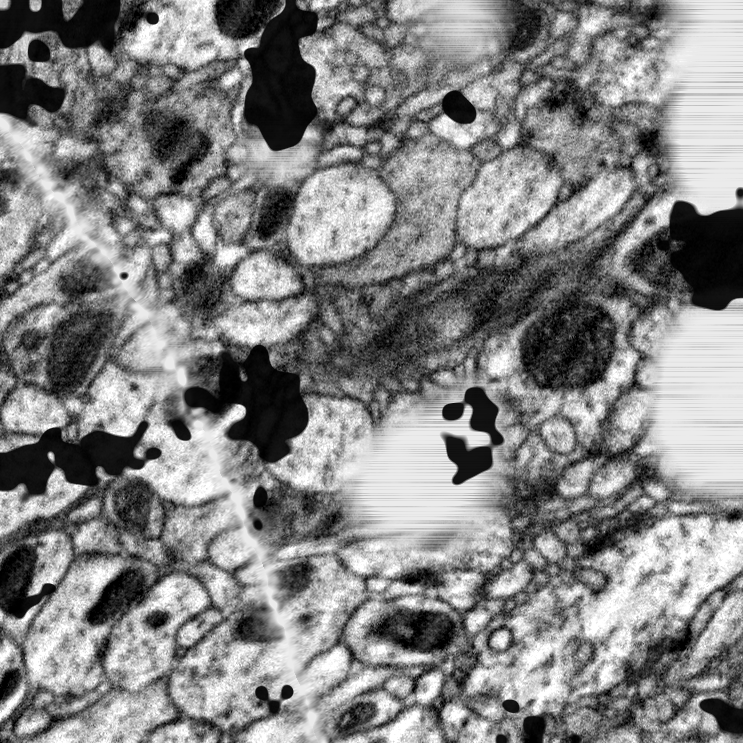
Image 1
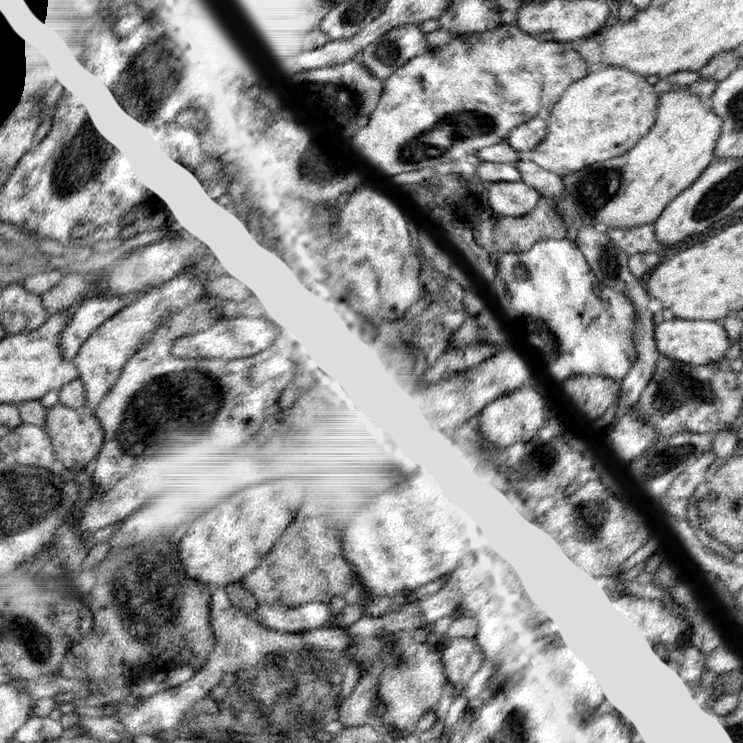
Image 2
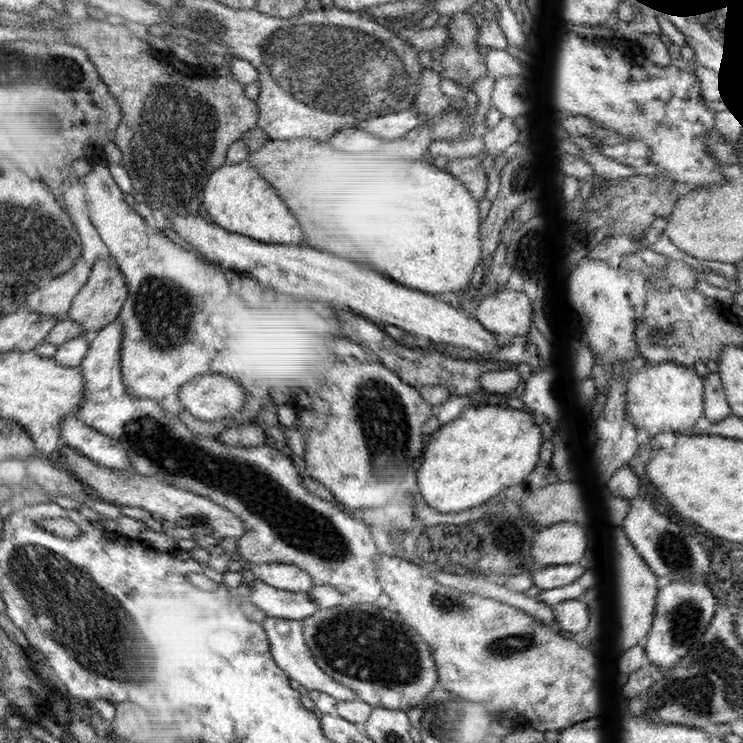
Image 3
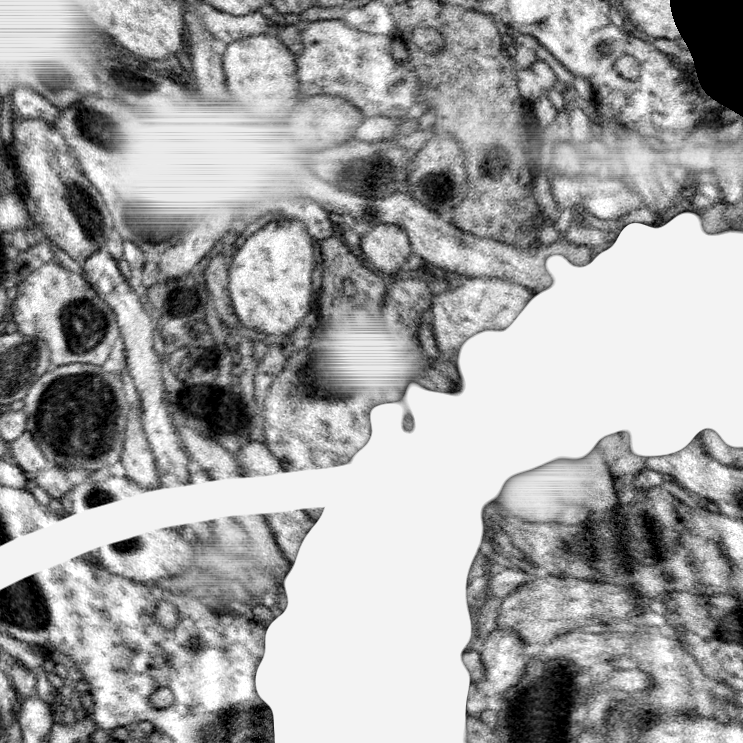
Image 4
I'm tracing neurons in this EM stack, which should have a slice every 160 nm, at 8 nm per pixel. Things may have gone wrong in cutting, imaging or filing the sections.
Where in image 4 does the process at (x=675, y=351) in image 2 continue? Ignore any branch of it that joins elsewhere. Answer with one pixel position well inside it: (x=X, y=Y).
(x=260, y=75)

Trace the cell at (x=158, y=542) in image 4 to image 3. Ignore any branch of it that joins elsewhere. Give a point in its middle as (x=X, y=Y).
(x=288, y=652)

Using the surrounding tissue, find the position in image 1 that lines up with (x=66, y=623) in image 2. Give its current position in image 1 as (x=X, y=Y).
(x=653, y=120)

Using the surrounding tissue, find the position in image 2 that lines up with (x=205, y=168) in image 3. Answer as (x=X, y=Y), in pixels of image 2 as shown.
(x=183, y=568)

